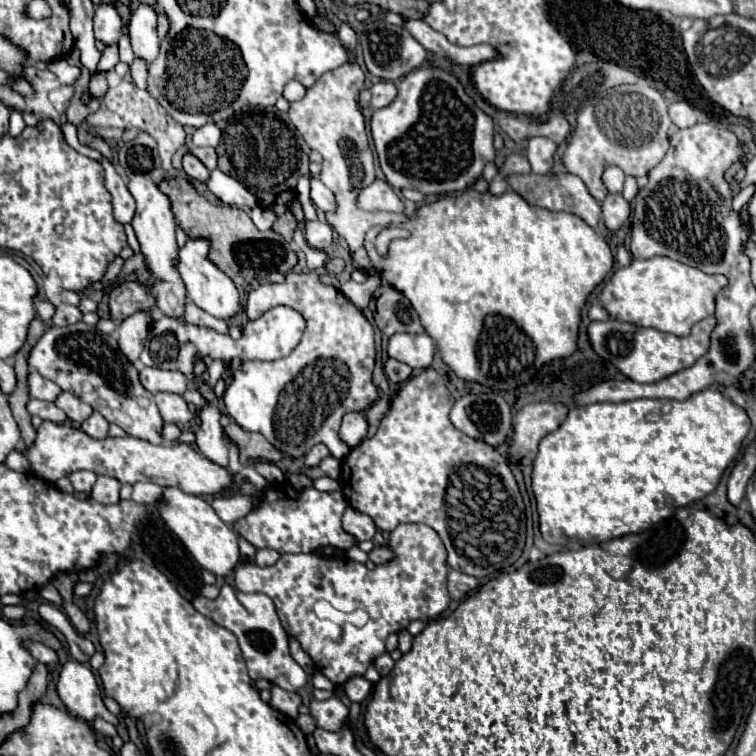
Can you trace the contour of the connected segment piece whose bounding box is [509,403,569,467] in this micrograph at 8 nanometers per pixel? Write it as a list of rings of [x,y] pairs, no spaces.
[[[529,403],[513,419],[509,455],[513,463],[531,465],[537,457],[539,441],[555,431],[567,417],[569,407],[563,403]]]

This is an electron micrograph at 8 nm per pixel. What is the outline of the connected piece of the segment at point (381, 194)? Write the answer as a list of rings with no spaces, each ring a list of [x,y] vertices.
[[[375,179],[373,185],[369,185],[361,191],[359,207],[365,209],[365,211],[401,213],[403,211],[403,201],[399,199],[399,195],[393,191],[393,187],[387,181]]]

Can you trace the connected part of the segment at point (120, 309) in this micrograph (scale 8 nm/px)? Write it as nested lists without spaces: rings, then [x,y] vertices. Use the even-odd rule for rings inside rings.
[[[137,281],[121,283],[109,291],[109,309],[111,317],[127,317],[141,309],[153,309],[153,297],[149,297],[149,289]]]

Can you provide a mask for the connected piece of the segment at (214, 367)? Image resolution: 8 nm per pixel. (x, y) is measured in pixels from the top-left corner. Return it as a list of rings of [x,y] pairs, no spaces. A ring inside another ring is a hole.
[[[215,360],[211,363],[211,365],[208,367],[208,373],[209,373],[209,386],[211,389],[214,389],[218,379],[221,378],[222,373],[225,369],[225,363],[221,360]]]

